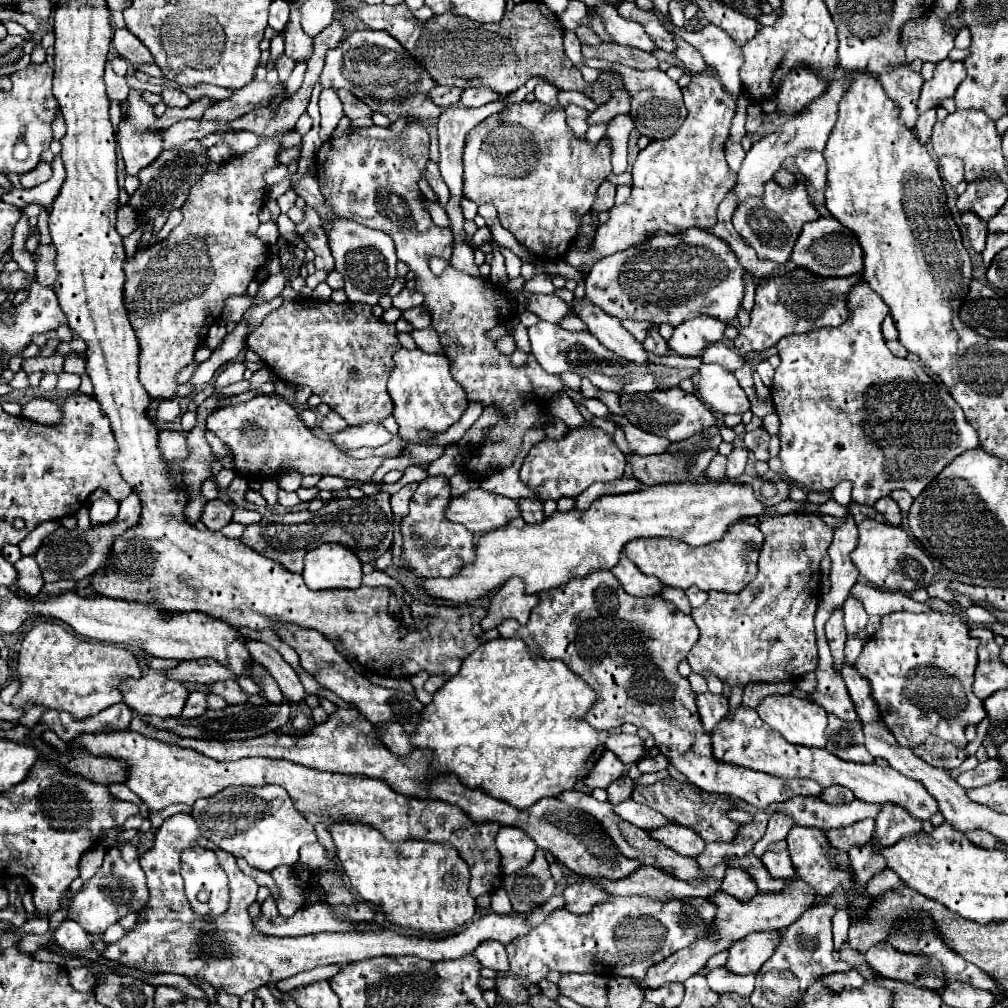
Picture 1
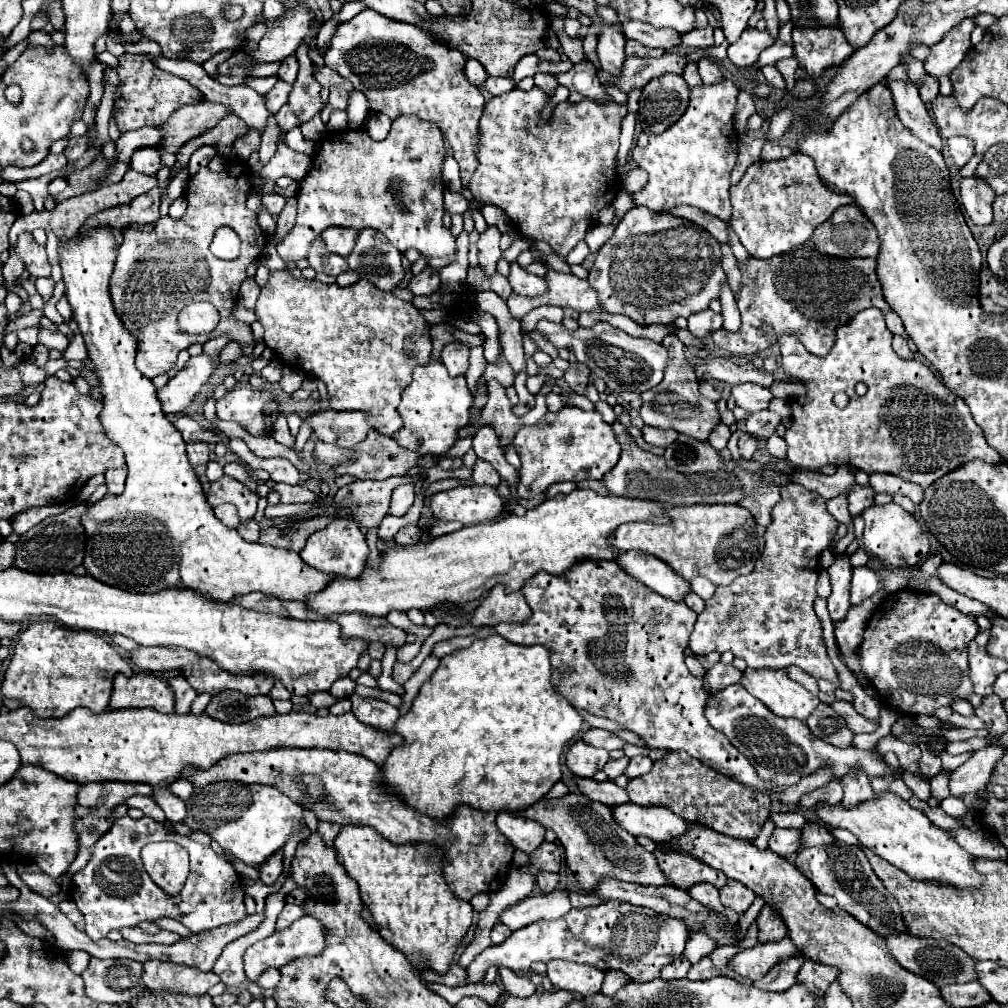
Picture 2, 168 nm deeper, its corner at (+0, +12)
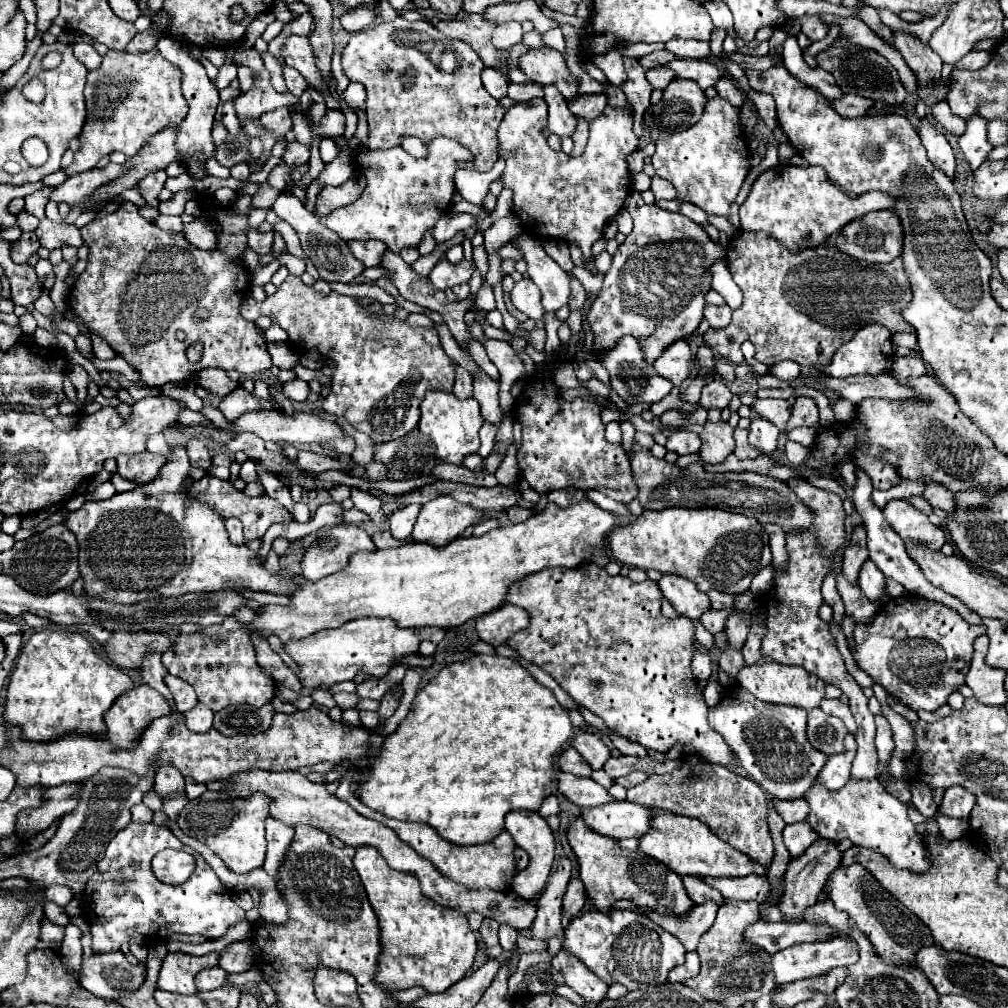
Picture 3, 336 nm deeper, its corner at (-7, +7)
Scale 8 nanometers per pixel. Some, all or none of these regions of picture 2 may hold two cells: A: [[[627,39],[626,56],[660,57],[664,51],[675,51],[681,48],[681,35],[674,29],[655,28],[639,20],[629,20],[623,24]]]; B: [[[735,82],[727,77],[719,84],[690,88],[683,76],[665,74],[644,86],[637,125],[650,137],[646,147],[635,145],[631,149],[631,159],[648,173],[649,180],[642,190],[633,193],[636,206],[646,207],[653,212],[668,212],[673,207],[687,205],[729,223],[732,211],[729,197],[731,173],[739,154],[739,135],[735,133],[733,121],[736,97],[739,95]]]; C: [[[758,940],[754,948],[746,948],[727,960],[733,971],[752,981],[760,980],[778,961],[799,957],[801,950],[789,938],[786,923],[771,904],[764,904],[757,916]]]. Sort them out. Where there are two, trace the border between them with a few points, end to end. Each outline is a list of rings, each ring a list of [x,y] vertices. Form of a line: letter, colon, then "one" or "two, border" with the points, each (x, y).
A: two, border (627, 39), (631, 38), (648, 47), (661, 47), (665, 50)
B: two, border (691, 88), (688, 105), (677, 120), (664, 131), (650, 135)
C: two, border (787, 935), (776, 941), (759, 943)

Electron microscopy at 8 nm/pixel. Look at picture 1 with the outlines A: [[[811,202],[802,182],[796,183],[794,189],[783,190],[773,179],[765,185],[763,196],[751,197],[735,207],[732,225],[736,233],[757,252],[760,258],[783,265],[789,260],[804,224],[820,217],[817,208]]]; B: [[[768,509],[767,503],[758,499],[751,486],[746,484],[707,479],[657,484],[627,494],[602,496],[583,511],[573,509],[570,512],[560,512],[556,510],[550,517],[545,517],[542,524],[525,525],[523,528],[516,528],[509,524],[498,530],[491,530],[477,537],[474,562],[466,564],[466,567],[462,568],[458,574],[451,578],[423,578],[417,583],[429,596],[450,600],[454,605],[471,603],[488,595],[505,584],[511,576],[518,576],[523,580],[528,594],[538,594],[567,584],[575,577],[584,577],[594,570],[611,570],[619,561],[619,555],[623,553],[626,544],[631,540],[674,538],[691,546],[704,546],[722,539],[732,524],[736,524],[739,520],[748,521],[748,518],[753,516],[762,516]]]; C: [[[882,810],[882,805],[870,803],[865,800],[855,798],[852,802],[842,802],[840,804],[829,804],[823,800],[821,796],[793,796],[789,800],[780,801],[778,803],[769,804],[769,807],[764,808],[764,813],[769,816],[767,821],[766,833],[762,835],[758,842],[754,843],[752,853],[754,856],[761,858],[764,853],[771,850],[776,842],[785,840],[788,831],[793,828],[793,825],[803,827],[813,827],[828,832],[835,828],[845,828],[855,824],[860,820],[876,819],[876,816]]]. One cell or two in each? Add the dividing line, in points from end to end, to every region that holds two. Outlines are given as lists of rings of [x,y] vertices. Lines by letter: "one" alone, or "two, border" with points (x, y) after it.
A: one
B: one
C: two, border (769, 817), (774, 812), (784, 812), (794, 823)

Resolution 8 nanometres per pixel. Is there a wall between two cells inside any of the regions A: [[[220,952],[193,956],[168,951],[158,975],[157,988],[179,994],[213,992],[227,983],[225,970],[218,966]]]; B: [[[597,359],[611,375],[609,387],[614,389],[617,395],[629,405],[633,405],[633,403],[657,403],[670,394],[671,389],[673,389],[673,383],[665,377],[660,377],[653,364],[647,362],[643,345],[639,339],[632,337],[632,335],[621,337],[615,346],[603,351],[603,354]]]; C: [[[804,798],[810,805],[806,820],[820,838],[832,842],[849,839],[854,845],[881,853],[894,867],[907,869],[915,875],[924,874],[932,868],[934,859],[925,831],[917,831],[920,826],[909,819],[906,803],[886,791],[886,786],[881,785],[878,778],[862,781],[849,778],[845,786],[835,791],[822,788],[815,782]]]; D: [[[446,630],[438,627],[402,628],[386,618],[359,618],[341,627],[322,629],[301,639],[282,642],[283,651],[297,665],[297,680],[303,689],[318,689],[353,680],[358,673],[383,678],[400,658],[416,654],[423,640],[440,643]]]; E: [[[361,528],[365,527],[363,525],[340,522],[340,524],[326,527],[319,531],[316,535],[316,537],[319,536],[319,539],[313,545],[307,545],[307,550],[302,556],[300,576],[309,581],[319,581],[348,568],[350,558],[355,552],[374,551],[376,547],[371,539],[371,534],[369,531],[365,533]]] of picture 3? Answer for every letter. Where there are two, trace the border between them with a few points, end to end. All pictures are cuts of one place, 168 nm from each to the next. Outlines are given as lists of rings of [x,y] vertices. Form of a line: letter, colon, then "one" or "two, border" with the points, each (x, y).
A: two, border (217, 966), (203, 968), (194, 977), (194, 985), (198, 991)
B: one
C: one
D: one
E: one

